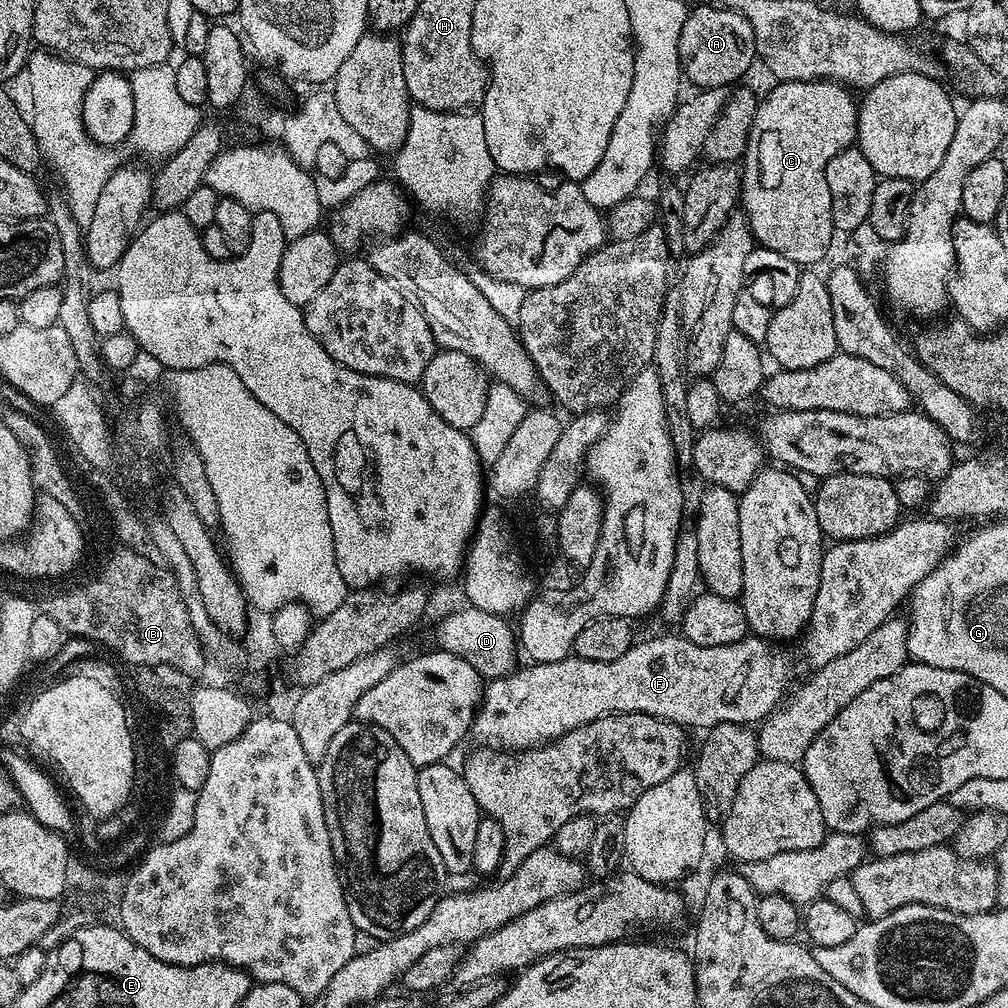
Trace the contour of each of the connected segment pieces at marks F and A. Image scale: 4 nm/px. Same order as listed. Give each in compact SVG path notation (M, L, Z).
M676 634L656 636L653 640L642 641L641 644L640 641L633 643L632 648L626 650L622 658L614 658L614 662L590 662L581 656L569 654L558 662L529 663L528 668L521 667L506 676L499 676L497 680L487 681L484 698L480 701L470 736L471 739L477 740L477 745L493 750L539 748L541 744L556 740L578 726L618 712L650 714L654 718L669 720L688 730L707 730L719 724L752 726L776 711L785 699L784 691L788 688L788 675L792 672L792 664L786 653L775 652L772 648L775 647L763 636L755 634L722 646L698 646L682 634Z
M708 4L702 5L701 8L695 9L695 7L693 7L691 11L689 11L688 17L685 18L685 25L682 26L681 37L678 38L678 54L680 55L680 67L682 69L683 75L686 77L687 83L689 80L690 83L697 84L695 86L697 89L701 90L707 88L723 88L725 86L732 86L735 85L737 82L740 82L735 82L735 80L742 79L743 76L747 74L748 67L751 66L752 60L755 61L757 59L754 30L751 29L750 22L748 22L743 14L740 12L731 12L729 8L722 8L719 6L713 6L713 8L711 8L711 6Z

